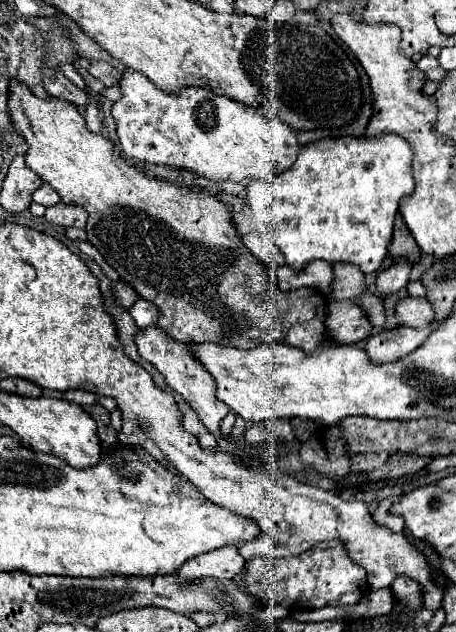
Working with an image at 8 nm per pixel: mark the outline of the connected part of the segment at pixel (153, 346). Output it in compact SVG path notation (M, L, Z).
M145 327L145 329L139 329L139 333L135 335L135 345L139 349L139 355L153 363L165 377L167 385L181 393L183 399L189 401L189 405L197 411L199 419L203 421L203 425L217 437L221 439L221 431L219 431L219 425L221 425L221 419L231 411L223 401L219 401L215 397L215 381L211 379L211 373L203 371L203 367L199 367L199 363L195 363L195 357L189 353L189 345L185 343L171 343L171 339L167 339L167 335L163 335L163 331L155 331L155 327Z

